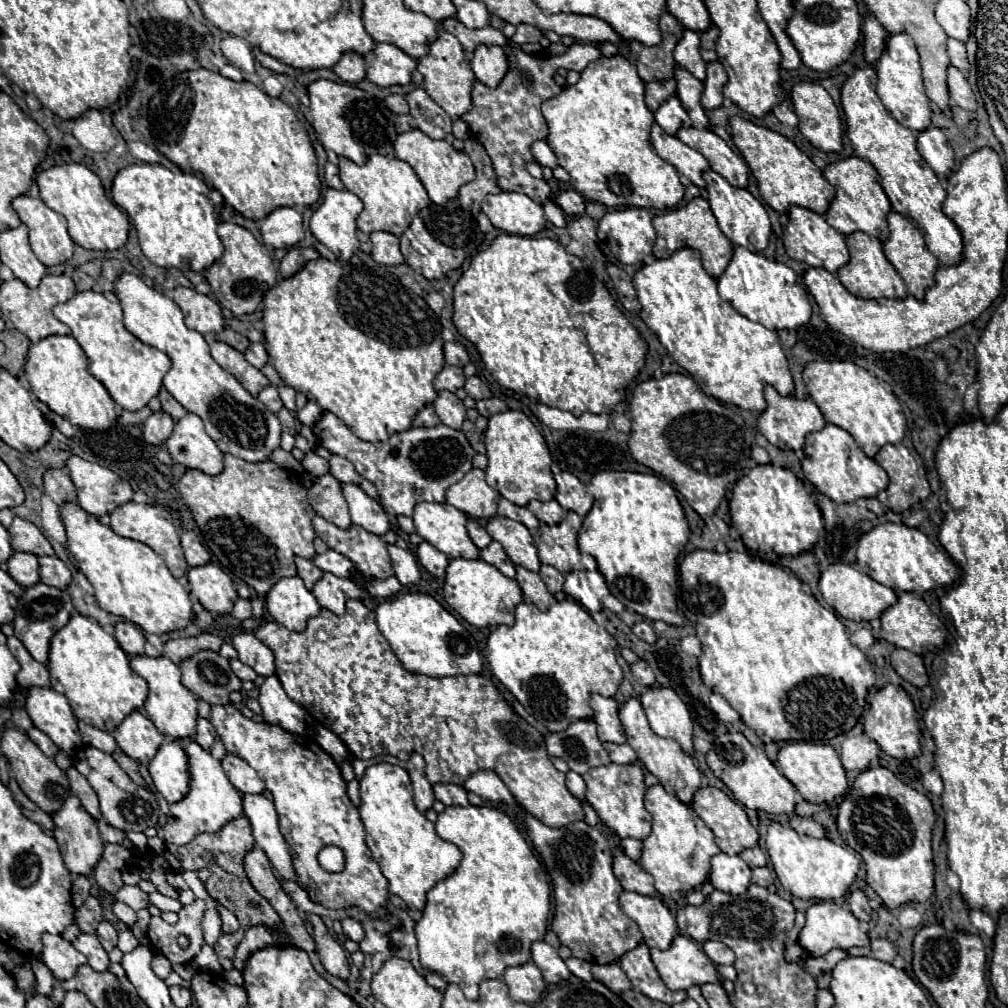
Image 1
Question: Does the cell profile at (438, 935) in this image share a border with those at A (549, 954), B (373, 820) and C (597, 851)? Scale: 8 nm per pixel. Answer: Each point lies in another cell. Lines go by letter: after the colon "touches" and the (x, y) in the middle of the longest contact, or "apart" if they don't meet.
A: touches (531, 945)
B: touches (453, 871)
C: touches (547, 876)

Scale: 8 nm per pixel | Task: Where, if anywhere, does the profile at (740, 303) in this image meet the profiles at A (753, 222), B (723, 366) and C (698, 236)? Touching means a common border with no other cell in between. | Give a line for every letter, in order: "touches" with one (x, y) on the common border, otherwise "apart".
A: touches (747, 249)
B: touches (741, 313)
C: touches (728, 263)

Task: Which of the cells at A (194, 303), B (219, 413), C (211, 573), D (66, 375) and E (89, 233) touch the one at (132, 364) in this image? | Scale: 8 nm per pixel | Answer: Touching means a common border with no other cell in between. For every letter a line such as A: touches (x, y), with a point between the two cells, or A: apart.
A: apart
B: touches (144, 343)
C: apart
D: touches (92, 374)
E: apart

